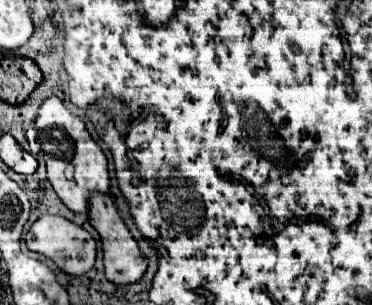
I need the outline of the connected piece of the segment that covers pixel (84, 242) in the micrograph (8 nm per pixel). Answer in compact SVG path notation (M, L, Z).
M41 216L37 222L33 222L25 240L27 240L29 250L51 258L63 272L67 272L71 276L83 276L95 264L97 246L95 246L95 240L91 238L91 234L85 228L65 220L61 216Z

